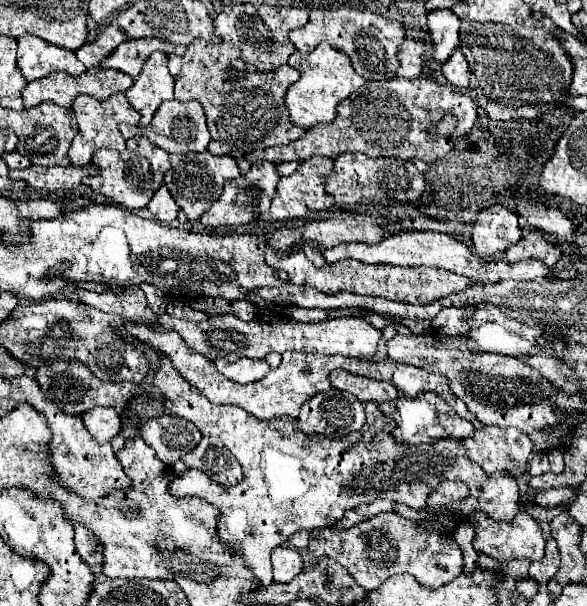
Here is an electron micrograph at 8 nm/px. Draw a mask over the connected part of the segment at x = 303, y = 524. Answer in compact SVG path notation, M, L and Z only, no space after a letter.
M155 351L161 359L161 365L157 369L157 373L153 375L153 385L161 391L163 395L163 407L169 415L177 415L183 417L187 421L191 421L201 435L209 435L209 437L219 437L223 441L223 445L231 451L231 454L239 461L243 470L243 479L239 485L235 487L221 487L221 485L211 485L209 477L198 469L189 469L183 475L173 473L173 479L169 483L169 493L173 497L199 497L205 499L209 505L213 505L219 515L217 515L217 537L221 539L221 543L239 553L239 557L243 559L243 563L253 571L259 589L261 587L269 587L269 583L273 583L273 575L271 575L271 549L277 545L283 545L287 541L289 535L305 529L305 531L313 531L313 529L323 529L329 527L333 523L337 523L345 511L361 505L361 503L371 503L375 499L391 499L397 503L405 503L411 509L423 509L427 503L427 495L441 483L447 479L453 481L463 481L469 485L471 489L471 499L467 501L467 509L483 509L487 511L495 521L511 521L517 513L519 513L519 487L517 481L511 475L505 473L493 473L487 475L477 463L471 463L465 455L465 445L463 441L453 441L453 439L439 439L433 443L423 443L419 447L415 445L401 445L391 437L391 429L393 429L393 421L387 419L377 403L369 403L367 409L367 419L365 425L361 427L361 431L355 431L353 435L345 435L345 437L325 437L321 439L321 435L305 435L299 427L295 419L289 419L289 415L281 415L281 419L253 419L253 415L249 415L249 411L237 407L237 405L215 405L209 399L205 399L205 395L201 395L201 391L197 391L193 385L185 383L185 379L181 379L181 375L177 375L177 369L173 367L173 363L169 363L169 359L165 359L165 355L161 355L159 351Z

